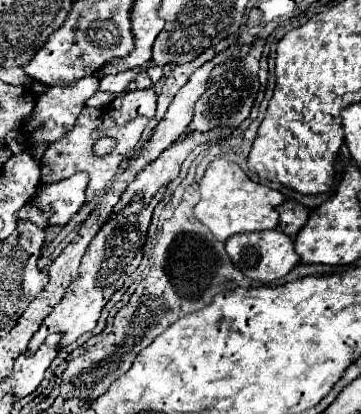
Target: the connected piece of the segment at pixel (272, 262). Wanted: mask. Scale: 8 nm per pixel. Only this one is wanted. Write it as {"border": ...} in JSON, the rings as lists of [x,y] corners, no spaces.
{"border":[[[266,230],[266,232],[244,232],[236,234],[226,240],[226,252],[232,258],[232,262],[252,280],[260,282],[272,282],[276,278],[286,276],[296,264],[298,264],[298,254],[294,250],[294,242],[288,234],[282,230]]]}

